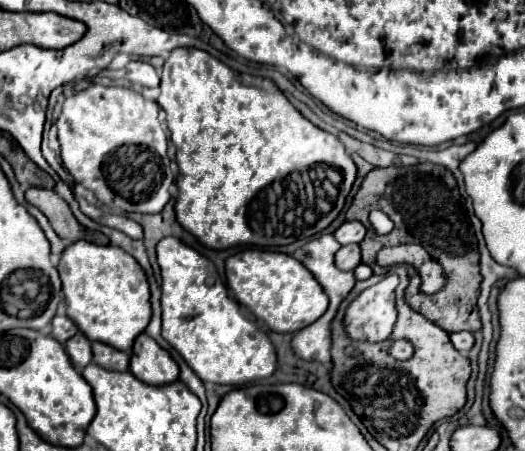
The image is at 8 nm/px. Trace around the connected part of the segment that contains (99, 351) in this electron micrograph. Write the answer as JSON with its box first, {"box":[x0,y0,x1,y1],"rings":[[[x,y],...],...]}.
{"box":[93,343,129,371],"rings":[[[93,343],[93,361],[109,371],[129,371],[129,353],[103,343]]]}

